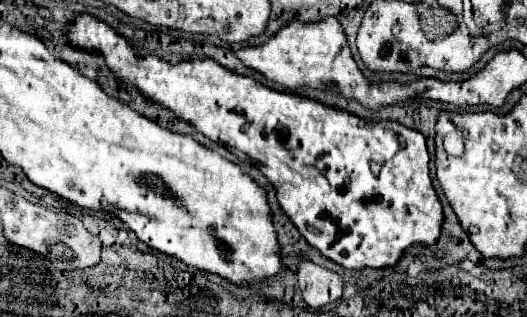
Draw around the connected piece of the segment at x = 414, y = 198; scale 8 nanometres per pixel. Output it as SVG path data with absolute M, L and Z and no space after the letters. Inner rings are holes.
M77 16L71 24L69 38L75 48L89 52L95 48L95 52L107 62L121 82L137 86L151 102L159 102L173 110L179 118L191 122L199 132L225 146L231 154L253 160L275 186L281 208L287 212L303 238L339 266L351 270L395 266L409 246L421 244L429 248L439 240L443 210L431 184L429 152L421 132L409 130L397 122L389 122L389 128L395 130L397 136L395 140L385 140L377 130L369 130L369 122L363 118L329 108L315 100L271 90L253 78L239 76L223 68L211 58L181 64L169 64L157 56L139 58L137 50L133 50L123 36L119 36L105 22L99 22L91 16ZM371 162L381 164L377 178L371 172Z

